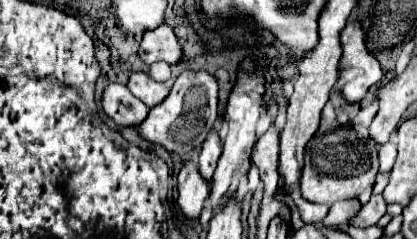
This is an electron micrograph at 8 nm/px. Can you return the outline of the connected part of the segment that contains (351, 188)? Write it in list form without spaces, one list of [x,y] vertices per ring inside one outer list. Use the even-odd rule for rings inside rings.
[[[345,123],[321,127],[307,145],[305,167],[301,173],[301,195],[311,203],[331,205],[341,199],[357,197],[367,203],[377,173],[377,149],[369,141],[367,129],[361,125]]]

